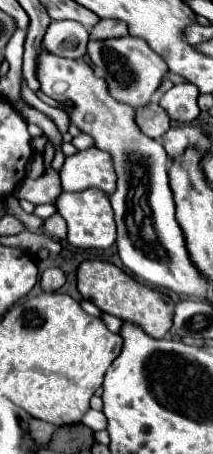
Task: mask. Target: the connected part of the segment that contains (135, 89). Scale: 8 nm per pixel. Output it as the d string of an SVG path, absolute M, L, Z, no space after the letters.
M120 37L110 41L90 41L88 43L88 55L94 63L94 71L106 79L110 95L116 101L122 101L130 107L144 107L150 103L150 97L158 87L162 85L164 75L168 73L166 61L162 61L160 55L156 55L146 41L140 41L136 37Z

